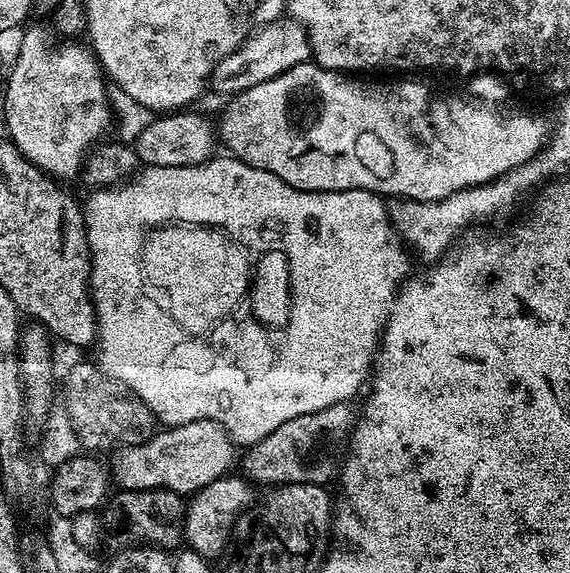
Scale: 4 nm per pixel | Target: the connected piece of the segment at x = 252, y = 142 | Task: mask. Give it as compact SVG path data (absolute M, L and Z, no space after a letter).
M307 63L304 65L297 65L296 67L292 67L288 71L284 71L280 75L276 75L276 79L268 79L264 83L256 83L256 87L248 87L243 91L243 93L233 94L230 98L230 102L228 103L226 109L223 109L220 116L216 121L216 137L219 142L222 141L226 144L225 152L227 154L233 155L238 158L239 161L243 161L244 163L248 163L252 167L256 167L257 169L263 169L264 171L268 171L272 175L276 175L283 181L284 183L288 183L293 189L299 189L300 191L308 191L309 193L335 193L336 191L348 191L349 189L366 189L369 193L376 193L379 195L385 195L390 199L398 199L402 198L407 201L439 201L440 199L444 199L448 195L452 195L456 191L460 191L461 189L467 189L468 187L476 187L477 185L483 185L484 183L488 183L489 181L495 181L500 175L504 175L508 171L512 171L512 167L516 167L520 163L524 163L528 159L532 159L535 155L538 154L542 150L543 145L546 143L546 139L548 136L548 125L546 129L546 125L541 121L540 118L537 117L534 113L529 113L526 109L517 109L514 106L514 101L510 98L510 93L506 90L507 82L503 80L501 76L495 75L493 72L487 71L485 73L477 74L469 82L470 85L470 94L467 97L434 97L430 98L430 89L426 85L421 85L418 81L410 81L414 79L402 79L406 81L390 81L387 85L365 85L362 82L362 79L355 79L353 76L339 73L332 69L323 69L321 65L317 63Z

